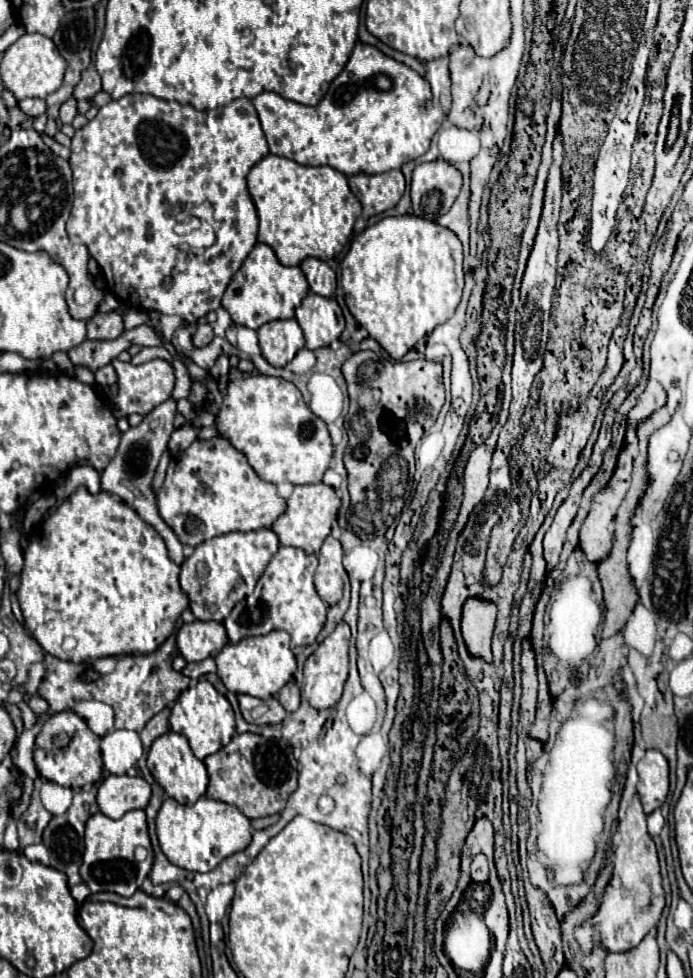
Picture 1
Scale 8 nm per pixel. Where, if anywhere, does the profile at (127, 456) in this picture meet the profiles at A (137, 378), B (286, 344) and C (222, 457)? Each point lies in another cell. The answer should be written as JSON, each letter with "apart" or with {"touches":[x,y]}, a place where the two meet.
{"A":{"touches":[157,405]},"B":"apart","C":{"touches":[166,523]}}

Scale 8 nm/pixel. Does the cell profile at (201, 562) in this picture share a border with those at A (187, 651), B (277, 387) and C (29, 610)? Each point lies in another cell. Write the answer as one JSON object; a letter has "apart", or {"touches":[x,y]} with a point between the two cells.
{"A":{"touches":[209,620]},"B":"apart","C":{"touches":[181,587]}}

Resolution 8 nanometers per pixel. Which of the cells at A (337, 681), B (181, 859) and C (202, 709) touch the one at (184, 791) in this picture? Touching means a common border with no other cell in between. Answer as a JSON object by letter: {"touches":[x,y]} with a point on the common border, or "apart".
{"A":"apart","B":{"touches":[184,803]},"C":{"touches":[189,744]}}

